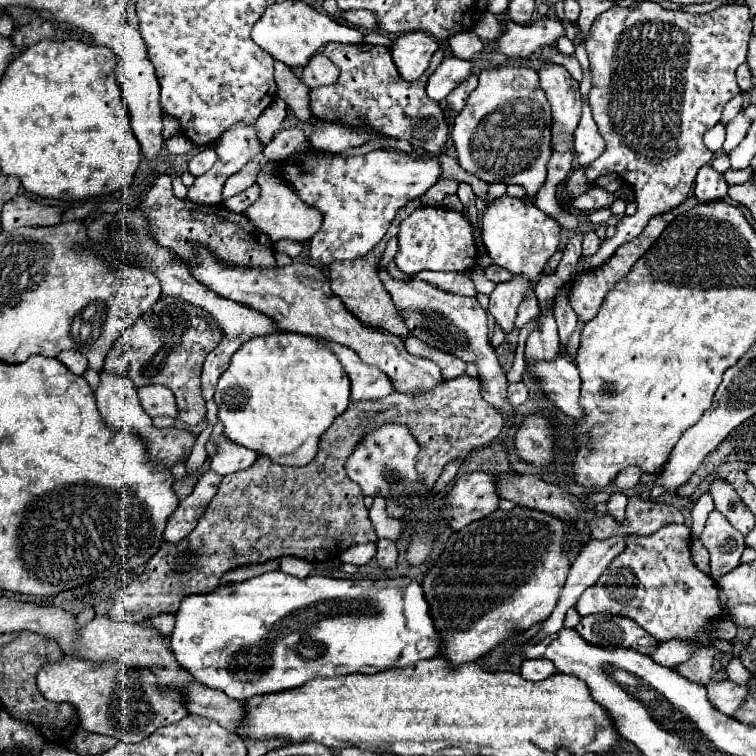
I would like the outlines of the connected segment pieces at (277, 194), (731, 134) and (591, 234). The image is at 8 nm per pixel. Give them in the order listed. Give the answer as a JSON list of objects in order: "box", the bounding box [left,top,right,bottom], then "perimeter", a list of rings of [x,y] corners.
[{"box":[244,162,322,242],"perimeter":[[[268,162],[260,170],[258,186],[260,186],[260,198],[244,214],[256,228],[260,228],[264,234],[268,234],[272,238],[272,242],[278,242],[280,238],[306,242],[320,230],[320,224],[322,224],[320,212],[316,212],[316,208],[304,204],[300,200],[300,196],[296,196],[296,192],[292,192],[292,186],[288,186],[280,180],[280,174],[276,172],[276,162]]]},{"box":[724,112,752,154],"perimeter":[[[742,112],[738,118],[734,118],[726,125],[726,138],[724,141],[724,153],[728,154],[732,148],[738,146],[738,142],[743,140],[752,124],[752,120],[748,120]]]},{"box":[582,230,600,256],"perimeter":[[[588,230],[586,234],[584,234],[584,254],[582,256],[594,256],[594,252],[600,248],[600,238],[596,236],[596,232],[594,230]]]}]

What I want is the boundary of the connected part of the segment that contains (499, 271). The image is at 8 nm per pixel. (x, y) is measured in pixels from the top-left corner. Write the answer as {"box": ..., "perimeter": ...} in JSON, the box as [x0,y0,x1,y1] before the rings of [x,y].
{"box":[484,266,512,284],"perimeter":[[[490,266],[490,268],[486,268],[484,272],[486,272],[486,278],[488,278],[488,280],[494,280],[496,284],[512,280],[512,274],[510,274],[510,272],[506,272],[506,270],[504,270],[504,268],[500,268],[500,266]]]}

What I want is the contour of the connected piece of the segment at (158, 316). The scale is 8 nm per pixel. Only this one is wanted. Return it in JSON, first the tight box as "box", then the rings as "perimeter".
{"box":[104,296,220,426],"perimeter":[[[160,296],[160,300],[140,316],[108,352],[104,370],[128,374],[136,388],[144,384],[164,384],[174,392],[180,420],[196,426],[206,418],[206,406],[200,388],[200,372],[204,358],[220,344],[220,326],[200,306],[188,304],[174,296]]]}

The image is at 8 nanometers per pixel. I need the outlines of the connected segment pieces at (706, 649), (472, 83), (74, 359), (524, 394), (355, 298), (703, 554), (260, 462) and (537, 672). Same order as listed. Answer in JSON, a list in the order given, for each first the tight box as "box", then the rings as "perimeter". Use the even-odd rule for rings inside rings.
[{"box":[674,646,732,686],"perimeter":[[[700,646],[684,664],[678,664],[674,670],[680,672],[686,680],[706,686],[712,680],[726,680],[726,664],[732,660],[732,654],[722,654],[712,646]],[[720,656],[720,670],[714,668],[714,658]]]},{"box":[446,74,478,112],"perimeter":[[[476,74],[468,76],[468,78],[458,86],[458,88],[454,88],[454,92],[452,92],[452,94],[448,94],[446,104],[448,104],[454,112],[460,112],[460,110],[464,108],[464,104],[466,104],[468,94],[476,88],[476,84],[478,84],[478,76],[476,76]]]},{"box":[58,350,88,376],"perimeter":[[[72,350],[60,352],[58,360],[60,360],[70,372],[74,372],[74,374],[78,374],[78,376],[82,376],[84,370],[88,368],[88,360],[86,360],[80,352],[72,352]]]},{"box":[506,382,528,406],"perimeter":[[[524,382],[508,384],[506,396],[508,396],[508,402],[510,402],[512,406],[518,406],[518,404],[522,404],[522,402],[528,398],[528,388],[526,388],[526,384],[524,384]]]},{"box":[330,197,422,338],"perimeter":[[[420,197],[415,198],[408,202],[408,204],[402,207],[396,214],[395,220],[392,221],[388,232],[382,238],[382,242],[372,250],[368,252],[368,256],[360,258],[360,260],[346,260],[346,262],[332,262],[330,264],[330,288],[332,292],[346,304],[348,312],[352,312],[364,326],[370,326],[370,328],[382,328],[390,334],[396,334],[398,338],[408,338],[408,328],[402,320],[402,316],[398,314],[398,310],[394,308],[388,292],[384,290],[384,284],[380,282],[378,278],[378,260],[382,258],[382,252],[386,249],[386,240],[390,236],[396,236],[399,232],[401,220],[409,216],[415,209],[422,206]]]},{"box":[690,540,710,572],"perimeter":[[[692,540],[690,552],[692,552],[692,560],[694,560],[694,564],[696,564],[700,570],[710,572],[710,558],[708,558],[708,550],[704,548],[704,544],[702,544],[700,540]]]},{"box":[182,374,504,572],"perimeter":[[[466,374],[458,376],[456,380],[438,384],[432,390],[432,396],[424,396],[424,400],[408,400],[408,396],[400,394],[390,394],[382,400],[352,400],[346,412],[340,414],[334,424],[322,434],[318,454],[312,464],[306,464],[304,468],[286,468],[270,462],[268,456],[258,456],[252,468],[224,476],[224,482],[216,498],[210,502],[208,512],[200,518],[192,534],[188,534],[182,542],[224,542],[224,572],[282,556],[298,556],[308,562],[320,564],[340,556],[352,544],[376,542],[376,532],[372,528],[368,508],[364,506],[364,494],[360,492],[358,484],[348,480],[344,464],[352,454],[352,448],[360,444],[360,438],[364,438],[372,428],[378,428],[386,422],[398,422],[408,426],[418,440],[420,452],[416,456],[416,470],[420,470],[420,482],[426,488],[434,486],[434,482],[450,460],[466,458],[470,450],[486,446],[500,434],[504,426],[504,420],[496,420],[496,410],[486,406],[486,402],[482,400],[480,380],[474,380]]]},{"box":[520,658,556,680],"perimeter":[[[536,658],[536,660],[524,660],[520,674],[524,680],[544,680],[548,676],[552,676],[556,672],[554,664],[550,660],[544,658]]]}]

